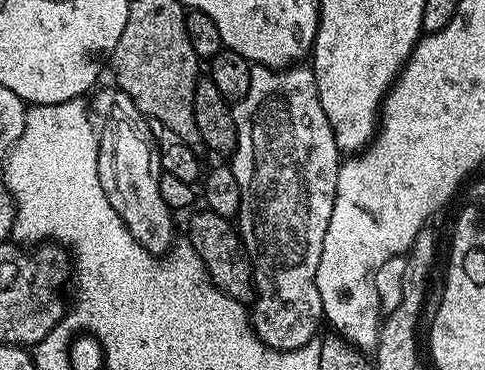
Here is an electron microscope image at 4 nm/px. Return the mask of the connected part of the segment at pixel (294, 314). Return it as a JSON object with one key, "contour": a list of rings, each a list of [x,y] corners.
{"contour":[[[291,64],[285,68],[255,65],[252,69],[252,84],[248,88],[248,96],[244,96],[238,102],[233,103],[232,106],[236,120],[238,143],[228,164],[233,168],[236,184],[240,188],[236,229],[239,238],[242,239],[242,248],[246,251],[246,256],[250,259],[252,267],[254,293],[256,295],[252,302],[254,331],[258,333],[258,339],[273,350],[295,350],[304,344],[315,341],[319,337],[318,329],[324,326],[320,288],[316,288],[316,268],[320,268],[320,252],[324,252],[324,232],[328,232],[328,220],[332,220],[332,208],[336,200],[336,176],[340,165],[340,151],[334,139],[332,128],[328,124],[328,116],[324,116],[324,108],[320,108],[314,71],[309,65],[302,65],[306,64]]]}

